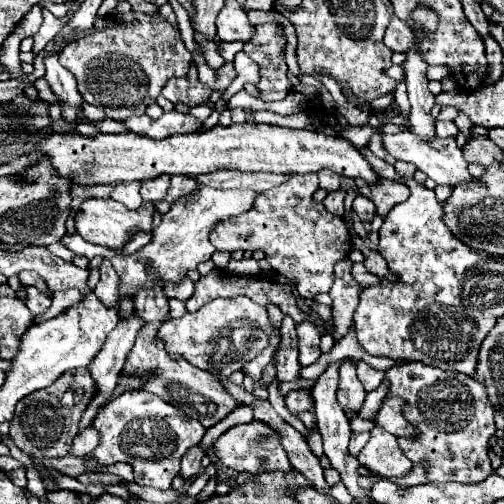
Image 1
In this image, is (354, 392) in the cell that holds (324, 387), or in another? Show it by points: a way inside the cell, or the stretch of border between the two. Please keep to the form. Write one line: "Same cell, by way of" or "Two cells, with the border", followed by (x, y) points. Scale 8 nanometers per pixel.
Two cells, with the border (343, 362), (339, 368), (339, 387), (338, 389), (336, 389), (336, 395), (337, 400), (341, 405), (341, 408), (346, 413)

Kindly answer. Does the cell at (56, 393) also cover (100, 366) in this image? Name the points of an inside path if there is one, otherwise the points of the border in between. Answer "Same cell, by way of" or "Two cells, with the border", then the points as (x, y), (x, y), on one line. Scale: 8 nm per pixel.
Two cells, with the border (87, 407), (89, 404), (91, 404), (92, 397), (95, 397), (96, 394), (96, 382), (92, 379), (91, 371), (88, 371), (88, 367)

